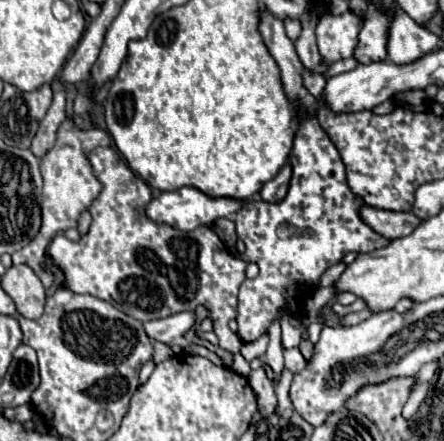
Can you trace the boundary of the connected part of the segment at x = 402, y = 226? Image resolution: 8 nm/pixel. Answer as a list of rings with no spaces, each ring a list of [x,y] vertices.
[[[361,207],[361,219],[381,233],[387,239],[399,239],[409,235],[417,225],[421,225],[421,219],[417,219],[413,213],[403,213],[403,211],[385,211],[385,209],[375,209],[375,207]]]

